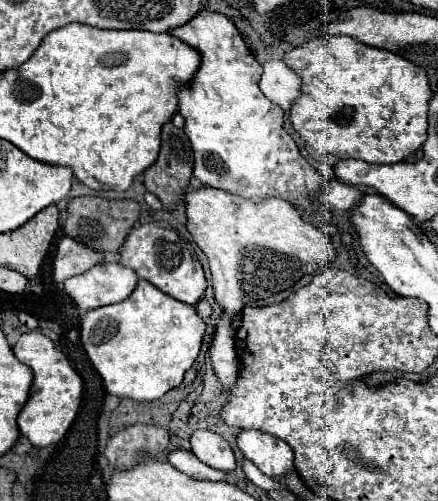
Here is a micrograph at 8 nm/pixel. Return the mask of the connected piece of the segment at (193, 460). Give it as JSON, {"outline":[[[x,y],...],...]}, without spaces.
{"outline":[[[175,449],[167,453],[167,461],[171,465],[175,465],[175,469],[179,469],[181,473],[193,477],[193,479],[207,479],[207,481],[225,481],[225,473],[217,471],[217,469],[209,469],[209,465],[205,465],[203,461],[199,461],[191,451],[183,451],[183,449]]]}

